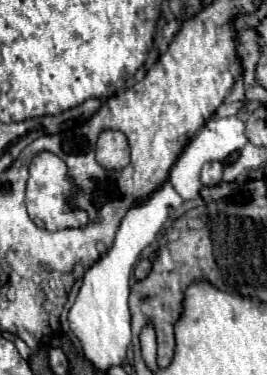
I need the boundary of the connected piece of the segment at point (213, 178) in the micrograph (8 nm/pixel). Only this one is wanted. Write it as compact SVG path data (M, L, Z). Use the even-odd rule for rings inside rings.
M218 161L206 163L204 169L202 169L202 183L204 185L218 185L218 183L222 183L222 163L218 163Z

